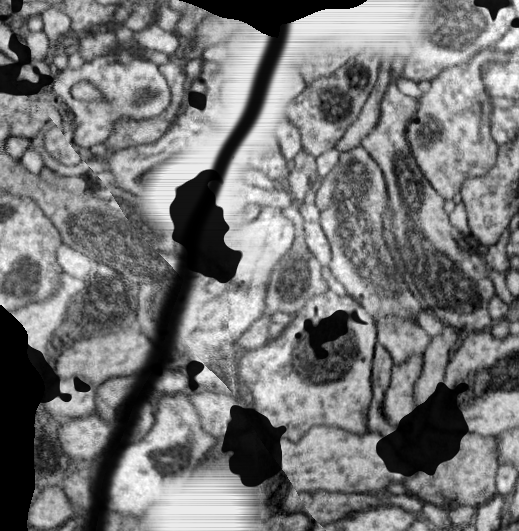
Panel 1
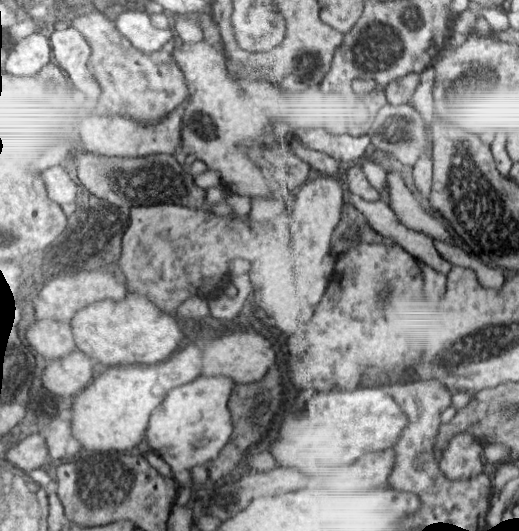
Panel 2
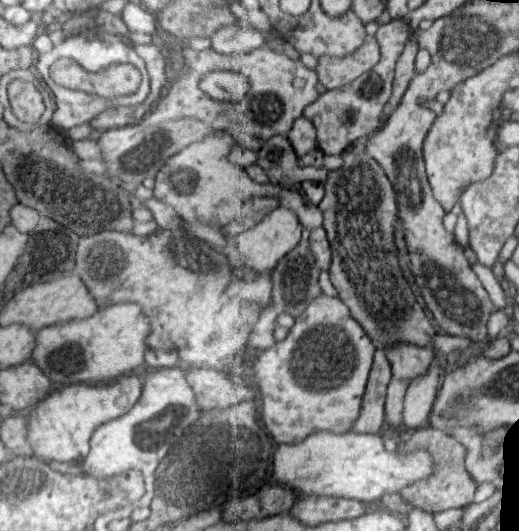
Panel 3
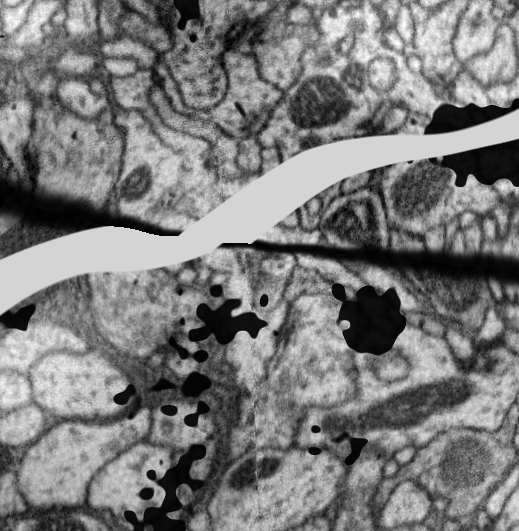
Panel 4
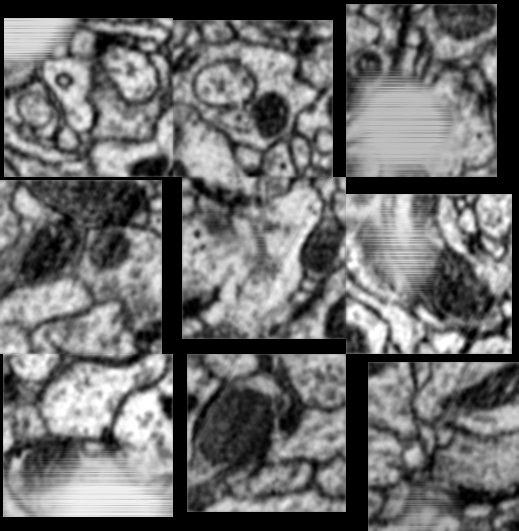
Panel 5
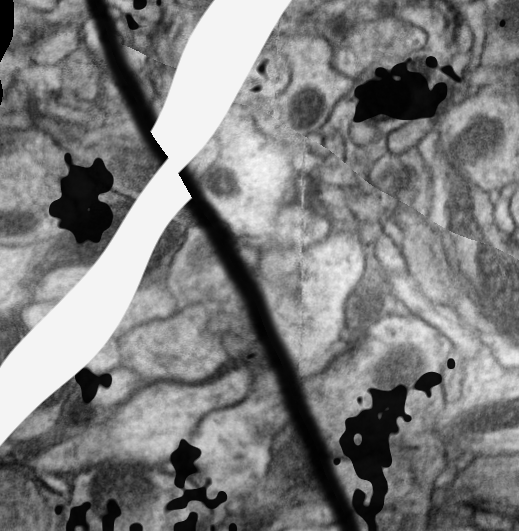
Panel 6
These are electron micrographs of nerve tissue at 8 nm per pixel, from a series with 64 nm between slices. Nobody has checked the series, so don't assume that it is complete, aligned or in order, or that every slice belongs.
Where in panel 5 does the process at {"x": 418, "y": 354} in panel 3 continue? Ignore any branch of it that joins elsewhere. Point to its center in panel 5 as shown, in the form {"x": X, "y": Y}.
{"x": 407, "y": 331}

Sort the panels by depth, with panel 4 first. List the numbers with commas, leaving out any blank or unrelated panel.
4, 2, 6, 5, 1, 3

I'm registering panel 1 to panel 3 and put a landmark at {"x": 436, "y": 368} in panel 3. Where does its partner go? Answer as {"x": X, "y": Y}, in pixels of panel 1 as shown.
{"x": 440, "y": 358}

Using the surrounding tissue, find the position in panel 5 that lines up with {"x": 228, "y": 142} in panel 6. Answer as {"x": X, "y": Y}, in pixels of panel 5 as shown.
{"x": 173, "y": 129}

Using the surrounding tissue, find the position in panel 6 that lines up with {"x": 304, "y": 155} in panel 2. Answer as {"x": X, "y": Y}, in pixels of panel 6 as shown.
{"x": 326, "y": 214}

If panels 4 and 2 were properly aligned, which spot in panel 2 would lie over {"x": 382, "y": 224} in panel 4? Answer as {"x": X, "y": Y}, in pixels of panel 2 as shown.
{"x": 432, "y": 132}

